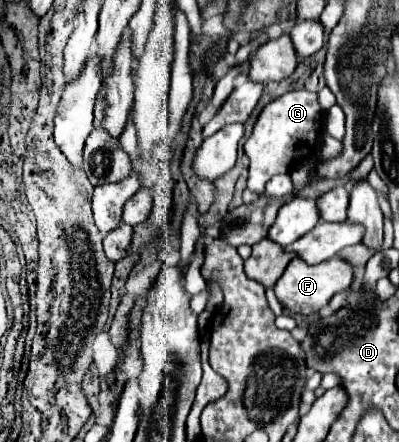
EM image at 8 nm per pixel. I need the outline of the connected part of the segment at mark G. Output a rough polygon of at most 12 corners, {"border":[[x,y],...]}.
{"border":[[316,93],[268,103],[244,143],[248,189],[316,151]]}

